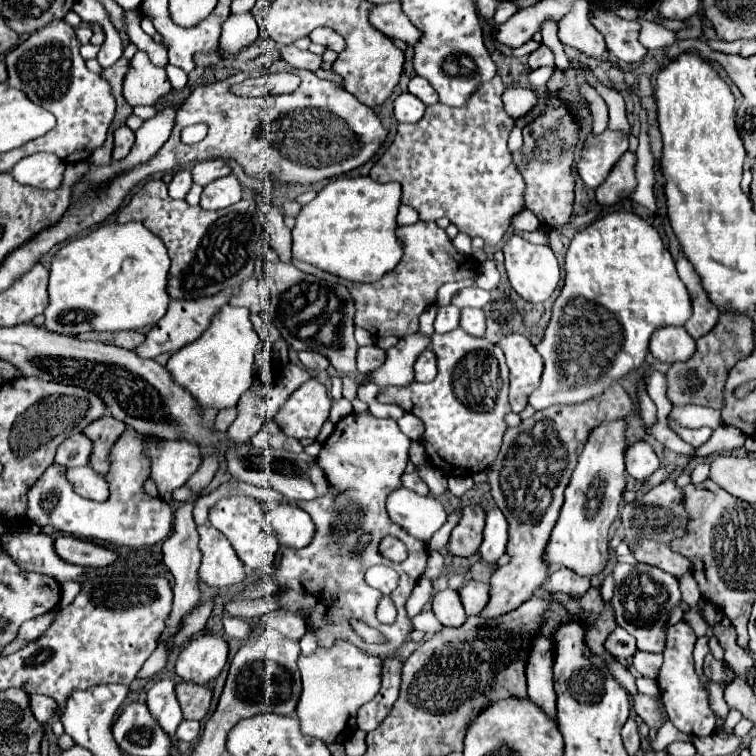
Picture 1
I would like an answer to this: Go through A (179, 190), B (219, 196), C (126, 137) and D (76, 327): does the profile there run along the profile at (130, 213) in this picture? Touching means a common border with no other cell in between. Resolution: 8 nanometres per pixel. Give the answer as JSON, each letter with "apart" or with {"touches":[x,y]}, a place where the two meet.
{"A":{"touches":[171,196]},"B":{"touches":[222,207]},"C":"apart","D":{"touches":[161,241]}}

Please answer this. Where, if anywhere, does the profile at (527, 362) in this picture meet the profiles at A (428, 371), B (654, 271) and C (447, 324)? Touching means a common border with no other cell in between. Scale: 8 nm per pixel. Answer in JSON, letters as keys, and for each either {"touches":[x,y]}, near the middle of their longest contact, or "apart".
{"A":"apart","B":{"touches":[541,373]},"C":"apart"}

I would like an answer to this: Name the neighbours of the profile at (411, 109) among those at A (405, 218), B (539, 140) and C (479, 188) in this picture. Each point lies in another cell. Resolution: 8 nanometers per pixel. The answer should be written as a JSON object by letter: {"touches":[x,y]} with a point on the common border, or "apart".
{"A":"apart","B":"apart","C":{"touches":[415,121]}}

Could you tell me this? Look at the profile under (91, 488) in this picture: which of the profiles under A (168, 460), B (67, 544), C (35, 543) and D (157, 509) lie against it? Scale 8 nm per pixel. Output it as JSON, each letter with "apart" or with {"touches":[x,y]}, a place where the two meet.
{"A":"apart","B":"apart","C":"apart","D":{"touches":[86,497]}}

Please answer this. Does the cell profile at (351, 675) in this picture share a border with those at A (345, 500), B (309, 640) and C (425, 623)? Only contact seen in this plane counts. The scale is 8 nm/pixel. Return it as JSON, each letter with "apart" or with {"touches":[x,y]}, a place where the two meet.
{"A":{"touches":[355,645]},"B":{"touches":[311,652]},"C":"apart"}

